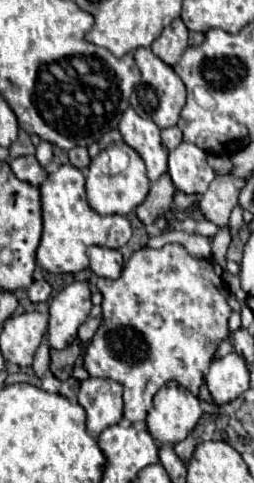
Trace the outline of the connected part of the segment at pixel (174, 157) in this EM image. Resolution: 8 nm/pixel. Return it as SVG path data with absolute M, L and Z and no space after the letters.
M182 142L168 154L168 174L184 194L204 194L216 178L216 170L206 160L206 152L190 142Z

